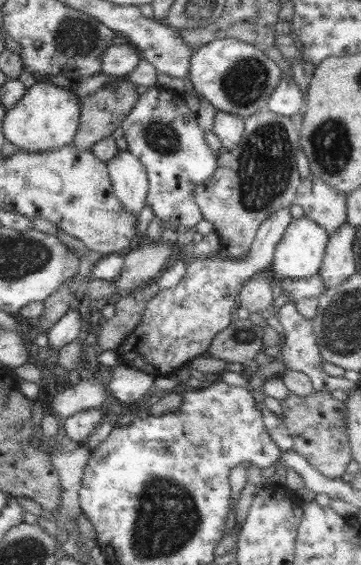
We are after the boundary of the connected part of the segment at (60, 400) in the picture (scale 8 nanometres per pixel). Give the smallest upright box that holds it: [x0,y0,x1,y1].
[49,378,110,420]

